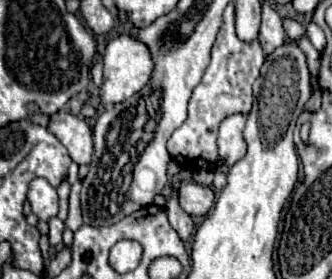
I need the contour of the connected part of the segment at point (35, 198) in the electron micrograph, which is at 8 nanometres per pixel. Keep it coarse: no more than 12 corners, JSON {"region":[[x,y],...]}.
{"region":[[35,178],[27,200],[39,220],[57,216],[59,202],[55,188]]}

